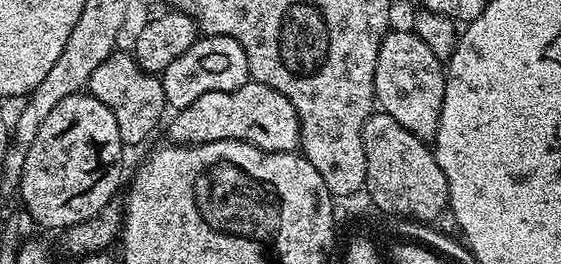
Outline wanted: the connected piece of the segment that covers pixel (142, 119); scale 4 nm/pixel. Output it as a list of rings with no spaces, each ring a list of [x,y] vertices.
[[[113,52],[104,63],[99,64],[89,77],[86,87],[87,93],[102,100],[110,112],[114,112],[114,120],[118,120],[120,139],[125,144],[144,142],[156,130],[160,117],[166,112],[165,102],[150,100],[158,90],[158,100],[164,100],[164,84],[157,75],[143,70],[131,53],[120,54]]]

